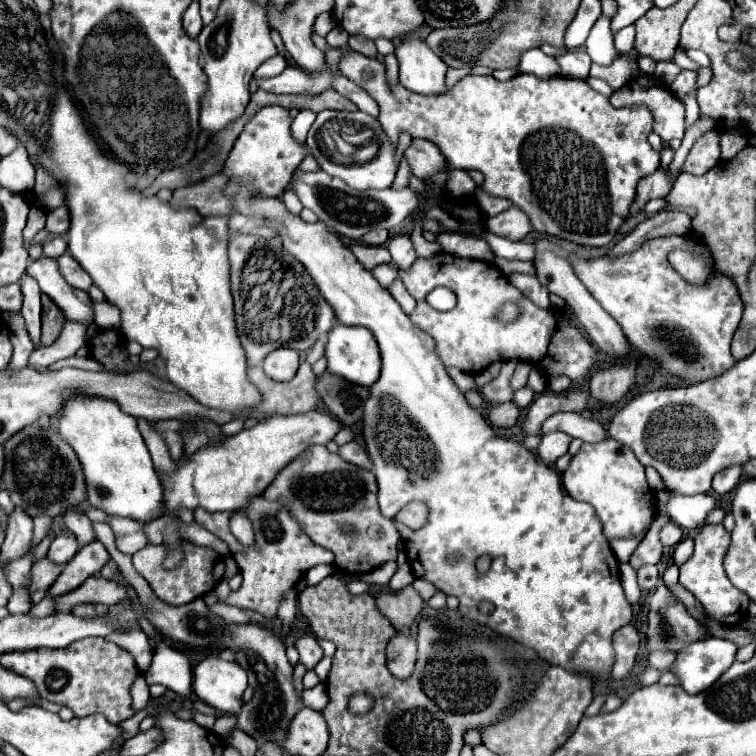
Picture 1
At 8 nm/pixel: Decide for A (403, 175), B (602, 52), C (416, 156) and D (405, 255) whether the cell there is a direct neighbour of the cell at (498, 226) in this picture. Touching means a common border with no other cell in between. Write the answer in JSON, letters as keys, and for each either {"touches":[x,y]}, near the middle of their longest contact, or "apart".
{"A":"apart","B":"apart","C":"apart","D":"apart"}

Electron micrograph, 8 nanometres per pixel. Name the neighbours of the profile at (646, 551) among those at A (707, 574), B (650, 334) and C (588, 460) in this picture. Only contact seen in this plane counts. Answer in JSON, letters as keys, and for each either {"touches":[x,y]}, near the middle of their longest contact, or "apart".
{"A":"apart","B":"apart","C":{"touches":[649,527]}}

